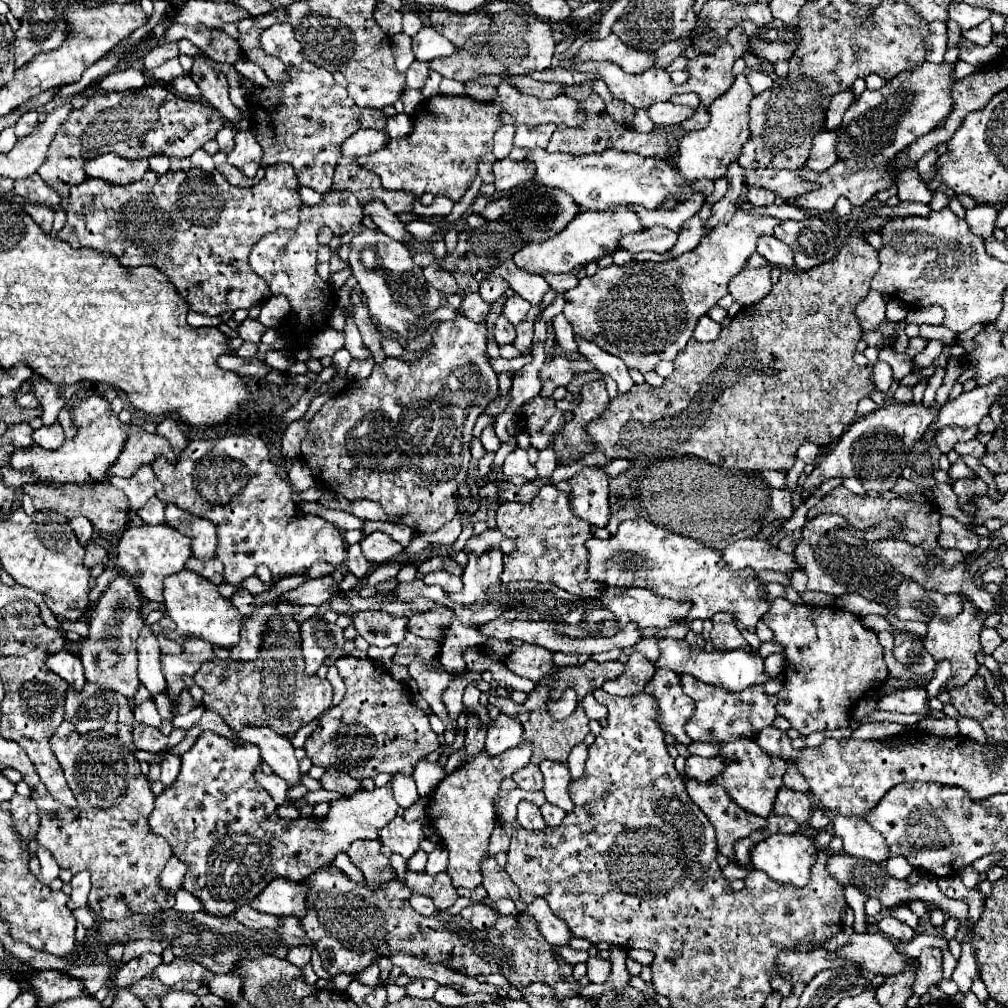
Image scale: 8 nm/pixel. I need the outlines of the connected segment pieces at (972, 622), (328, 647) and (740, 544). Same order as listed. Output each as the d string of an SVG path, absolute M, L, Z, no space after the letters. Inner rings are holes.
M963 601L963 613L957 615L953 621L943 623L941 619L931 619L931 621L927 623L929 633L927 633L925 641L923 641L923 647L933 655L933 659L935 659L937 663L943 661L943 659L951 663L951 677L949 677L949 681L947 681L947 685L945 685L943 691L949 691L949 689L953 689L953 687L965 685L965 683L977 673L979 663L977 663L977 659L975 659L975 653L981 649L981 645L979 645L979 633L981 633L981 629L983 629L985 617L987 617L987 615L983 615L981 619L975 619L975 613L973 613L971 603Z
M311 617L301 623L301 651L305 659L305 675L315 675L315 671L323 665L325 657L341 649L345 639L343 639L343 629L337 627L335 623L327 623L321 617Z
M739 539L723 551L723 559L731 569L753 567L757 571L771 569L781 573L793 573L799 569L793 555L779 551L773 543L761 539Z

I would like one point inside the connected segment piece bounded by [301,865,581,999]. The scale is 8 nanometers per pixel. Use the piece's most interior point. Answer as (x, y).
(351, 926)

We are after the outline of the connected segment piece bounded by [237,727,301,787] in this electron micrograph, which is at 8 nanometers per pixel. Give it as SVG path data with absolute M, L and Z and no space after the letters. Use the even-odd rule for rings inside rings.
M243 727L237 733L237 737L241 741L257 745L261 751L261 759L267 761L267 765L273 769L273 773L283 777L291 787L301 783L299 763L293 755L295 749L287 737L277 735L269 727Z

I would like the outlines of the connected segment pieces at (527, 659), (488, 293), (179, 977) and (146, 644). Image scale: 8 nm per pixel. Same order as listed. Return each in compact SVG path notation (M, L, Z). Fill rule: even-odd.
M519 639L509 641L513 645L513 651L505 657L505 667L521 677L539 681L543 675L549 675L557 667L551 663L553 653L539 645L531 645Z
M485 275L483 283L481 283L481 289L479 289L479 295L487 301L487 303L495 303L505 291L509 289L509 283L497 275Z
M175 957L173 963L169 963L169 965L161 963L161 965L157 967L157 971L155 971L155 977L157 977L161 983L173 987L175 983L187 981L187 979L189 979L189 981L207 983L207 981L213 977L213 973L211 973L209 969L201 967L199 963L191 961L189 957Z
M145 623L139 639L137 639L137 655L139 655L139 679L141 683L149 689L151 697L157 697L163 693L163 671L161 671L161 661L159 661L159 645L155 635L149 631L149 623Z

